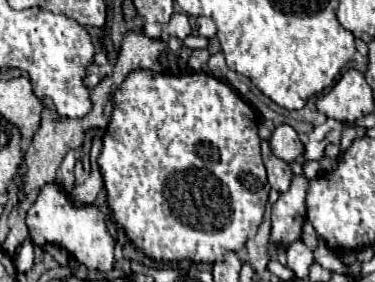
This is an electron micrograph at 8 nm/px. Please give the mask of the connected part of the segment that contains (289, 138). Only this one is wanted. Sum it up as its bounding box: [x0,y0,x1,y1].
[270,125,304,163]

